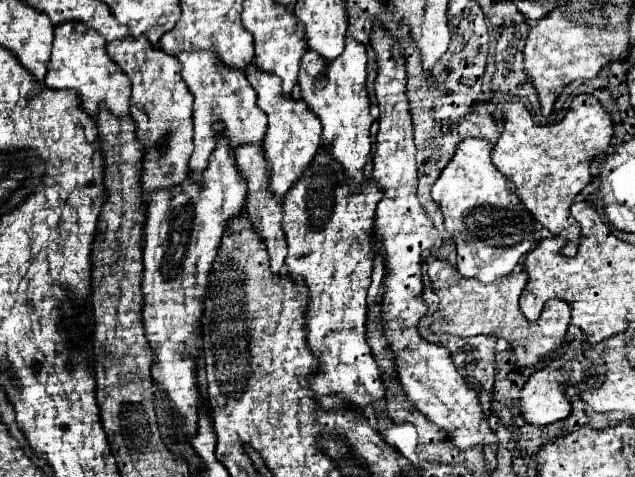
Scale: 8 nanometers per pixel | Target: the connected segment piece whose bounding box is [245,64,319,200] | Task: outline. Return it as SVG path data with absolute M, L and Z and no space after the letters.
M251 64L251 70L245 70L245 74L257 92L257 104L269 118L267 134L263 140L265 160L269 166L269 192L275 200L283 200L319 150L319 118L315 118L315 114L311 114L311 110L307 110L301 100L285 98L279 94L279 78L271 78L271 74L259 74L255 64Z

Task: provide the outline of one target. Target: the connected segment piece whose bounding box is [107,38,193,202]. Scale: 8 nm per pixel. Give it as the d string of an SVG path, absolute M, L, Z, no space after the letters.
M125 38L123 42L111 42L111 44L107 44L107 54L127 74L127 78L131 80L131 86L133 86L131 118L137 126L135 136L145 146L143 148L145 156L143 156L143 170L141 170L141 190L143 190L143 196L147 202L147 198L153 192L171 190L187 178L187 162L193 152L193 116L191 116L193 98L181 78L179 60L171 58L169 54L163 54L163 50L159 50L159 48L153 48L147 42L147 38Z

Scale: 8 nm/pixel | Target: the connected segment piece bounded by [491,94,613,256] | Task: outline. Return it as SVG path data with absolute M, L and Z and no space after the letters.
M579 94L573 98L569 110L565 112L565 118L561 122L555 124L547 124L547 126L537 126L531 120L531 114L525 110L523 104L503 104L501 108L503 114L503 132L491 152L491 160L493 164L507 174L507 178L511 178L515 182L517 188L517 196L521 198L521 202L525 204L525 208L533 214L533 218L537 222L541 222L547 230L551 230L555 236L561 236L567 240L567 244L563 246L563 254L565 256L575 256L577 246L579 246L579 224L571 218L569 214L569 206L573 202L573 196L579 194L591 180L591 160L599 154L605 152L609 146L609 138L613 136L613 122L609 118L609 112L599 104L599 100L591 94Z

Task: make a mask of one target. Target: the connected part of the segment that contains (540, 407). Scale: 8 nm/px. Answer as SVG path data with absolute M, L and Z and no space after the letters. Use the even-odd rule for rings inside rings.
M537 370L525 386L521 388L521 398L517 400L519 414L527 424L545 426L557 420L563 420L571 412L569 400L563 396L563 388L547 388L547 380L551 386L551 370ZM529 396L529 402L527 402Z

